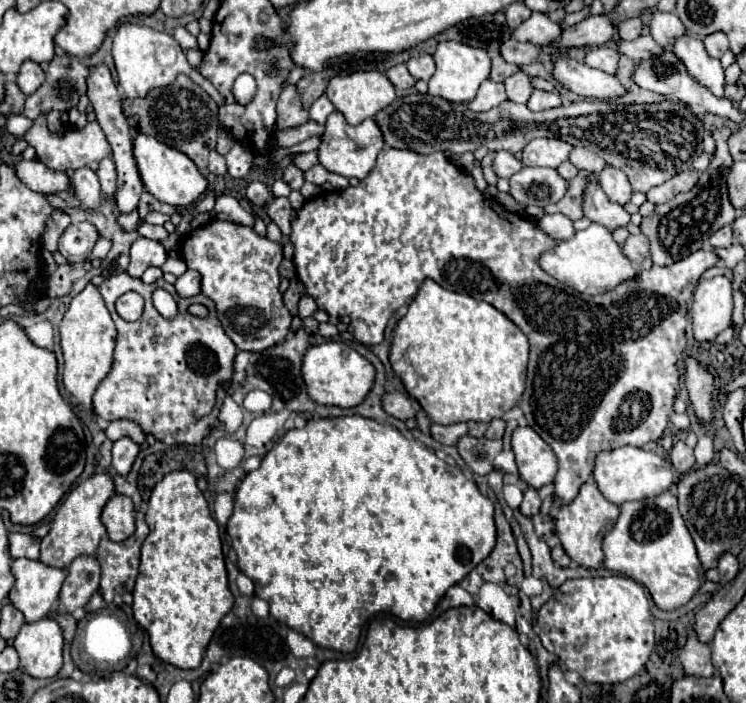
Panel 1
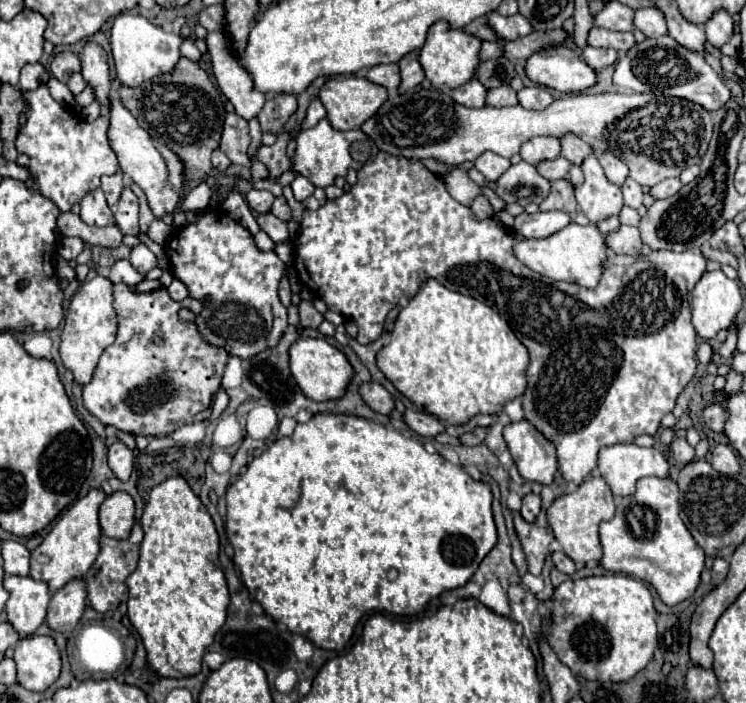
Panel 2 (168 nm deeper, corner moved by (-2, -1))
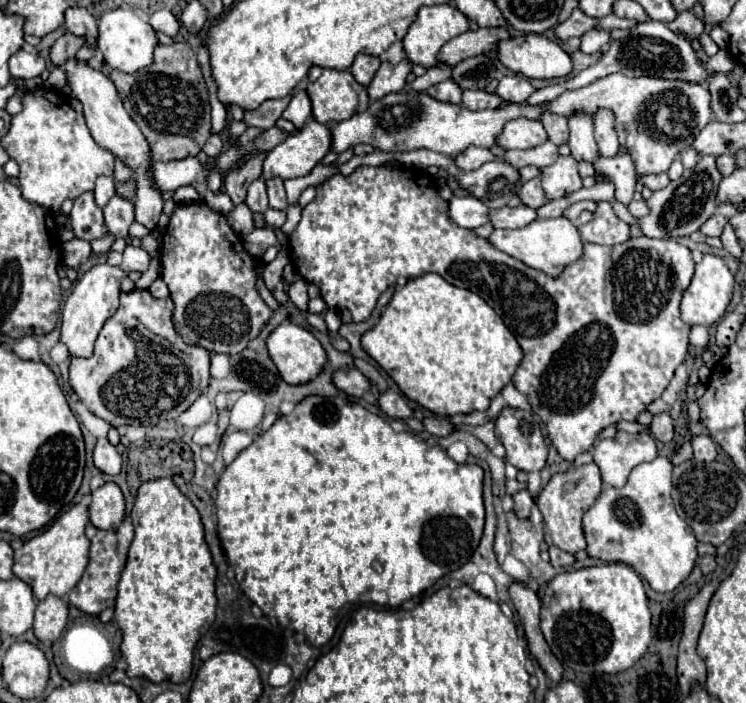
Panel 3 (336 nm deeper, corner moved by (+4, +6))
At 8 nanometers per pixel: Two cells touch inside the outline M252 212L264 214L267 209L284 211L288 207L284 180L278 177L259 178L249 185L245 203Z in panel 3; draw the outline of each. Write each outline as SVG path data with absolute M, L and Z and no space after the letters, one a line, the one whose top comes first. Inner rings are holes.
M259 178L249 185L244 204L254 213L264 214L269 209L266 179Z
M278 177L266 179L268 204L274 210L284 211L288 207L284 180Z

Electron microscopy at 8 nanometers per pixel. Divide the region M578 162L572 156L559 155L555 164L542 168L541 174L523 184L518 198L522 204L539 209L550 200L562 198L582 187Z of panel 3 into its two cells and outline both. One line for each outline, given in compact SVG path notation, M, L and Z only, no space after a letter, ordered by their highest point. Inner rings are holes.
M559 155L555 164L542 168L542 185L547 198L558 199L580 190L582 178L577 167L578 162L572 156Z
M537 175L536 178L528 180L523 184L521 191L518 192L518 198L522 204L530 206L530 208L539 209L550 202L543 191L542 175Z

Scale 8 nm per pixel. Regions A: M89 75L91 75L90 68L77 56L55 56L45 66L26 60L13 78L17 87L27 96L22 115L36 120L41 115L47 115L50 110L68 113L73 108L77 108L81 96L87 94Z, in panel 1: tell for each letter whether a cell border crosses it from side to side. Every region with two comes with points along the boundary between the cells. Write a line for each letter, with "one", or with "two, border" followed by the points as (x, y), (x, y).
A: two, border (44, 66), (42, 84), (27, 97)

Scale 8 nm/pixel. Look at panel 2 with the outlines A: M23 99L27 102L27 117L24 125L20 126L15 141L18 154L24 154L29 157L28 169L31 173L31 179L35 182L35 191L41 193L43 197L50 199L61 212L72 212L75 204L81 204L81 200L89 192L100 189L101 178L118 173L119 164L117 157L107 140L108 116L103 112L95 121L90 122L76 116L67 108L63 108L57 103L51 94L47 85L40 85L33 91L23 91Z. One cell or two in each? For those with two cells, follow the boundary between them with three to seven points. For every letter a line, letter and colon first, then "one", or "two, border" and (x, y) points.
A: one

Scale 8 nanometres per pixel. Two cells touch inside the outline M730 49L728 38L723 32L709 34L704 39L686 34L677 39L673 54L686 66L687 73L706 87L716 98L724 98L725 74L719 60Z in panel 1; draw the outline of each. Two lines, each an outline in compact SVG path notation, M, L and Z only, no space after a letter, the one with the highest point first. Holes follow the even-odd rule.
M715 32L709 34L702 39L705 51L710 54L712 58L720 59L730 49L728 38L723 32Z
M686 34L677 39L672 51L686 66L687 73L695 82L710 90L716 98L724 98L726 85L724 68L719 59L707 54L702 39Z

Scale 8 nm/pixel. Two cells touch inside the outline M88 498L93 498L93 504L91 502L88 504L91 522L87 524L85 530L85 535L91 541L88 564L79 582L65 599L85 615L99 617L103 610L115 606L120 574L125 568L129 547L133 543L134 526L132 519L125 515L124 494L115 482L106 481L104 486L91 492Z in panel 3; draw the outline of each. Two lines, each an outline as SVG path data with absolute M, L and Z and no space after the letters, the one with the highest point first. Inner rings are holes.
M106 481L88 496L93 504L88 504L91 523L101 530L115 530L126 518L126 504L123 491L115 482Z
M126 517L119 528L115 530L101 530L95 528L94 524L90 522L87 524L85 535L91 541L87 568L85 568L77 585L71 589L65 599L70 605L78 608L80 612L84 612L85 615L99 617L103 610L115 606L120 574L125 568L129 547L133 543L134 526L130 517Z

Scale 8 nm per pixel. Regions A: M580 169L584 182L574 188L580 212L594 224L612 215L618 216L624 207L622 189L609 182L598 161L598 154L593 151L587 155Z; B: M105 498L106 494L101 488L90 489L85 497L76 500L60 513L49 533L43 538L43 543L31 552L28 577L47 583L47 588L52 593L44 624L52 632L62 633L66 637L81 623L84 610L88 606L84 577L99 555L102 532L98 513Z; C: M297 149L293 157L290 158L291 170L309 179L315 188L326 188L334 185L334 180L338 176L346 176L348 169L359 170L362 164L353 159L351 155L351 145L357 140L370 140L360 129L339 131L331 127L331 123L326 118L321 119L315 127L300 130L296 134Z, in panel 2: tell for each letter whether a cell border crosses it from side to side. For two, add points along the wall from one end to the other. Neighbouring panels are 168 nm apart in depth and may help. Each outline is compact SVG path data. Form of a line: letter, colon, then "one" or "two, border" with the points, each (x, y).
A: one
B: two, border (83, 579), (73, 578), (52, 594)
C: one

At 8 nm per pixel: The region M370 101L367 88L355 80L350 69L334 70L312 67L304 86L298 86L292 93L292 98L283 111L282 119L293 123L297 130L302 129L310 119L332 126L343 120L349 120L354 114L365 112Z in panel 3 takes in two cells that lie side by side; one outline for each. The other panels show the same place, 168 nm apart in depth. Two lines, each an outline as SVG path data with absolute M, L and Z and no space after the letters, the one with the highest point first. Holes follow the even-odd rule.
M312 67L304 86L313 108L312 119L328 126L349 120L354 114L365 112L371 101L367 88L355 80L350 69L334 70Z
M298 86L292 93L292 98L289 101L287 108L283 111L282 119L287 120L295 128L302 129L303 126L312 119L312 104L305 89L305 86Z

